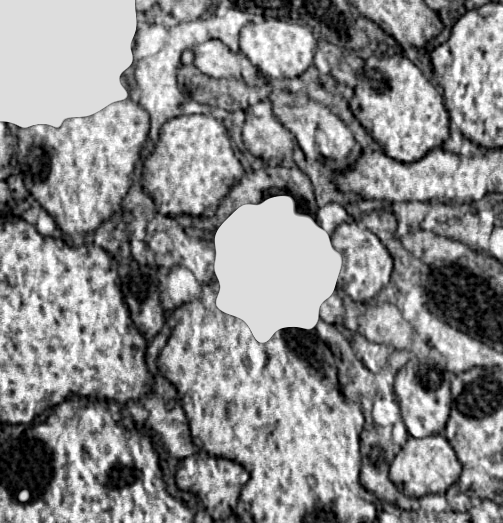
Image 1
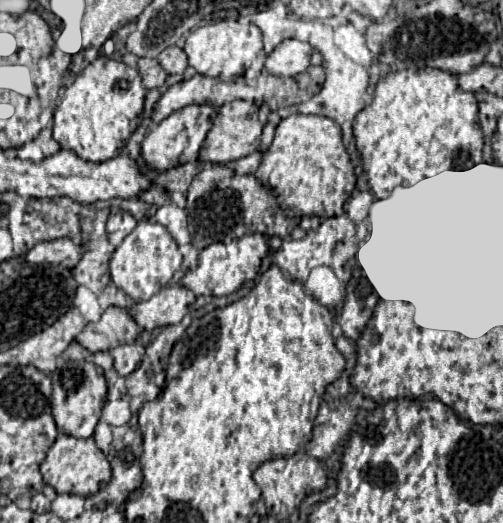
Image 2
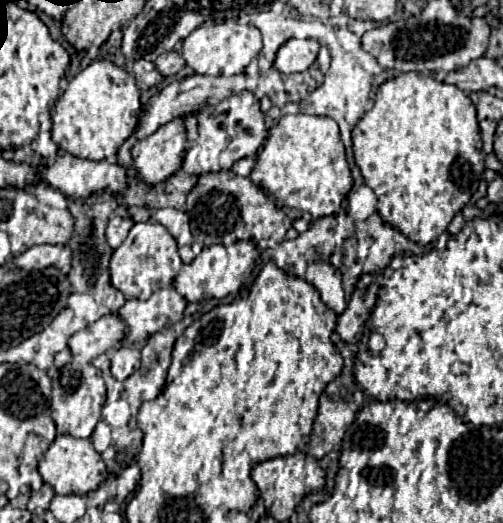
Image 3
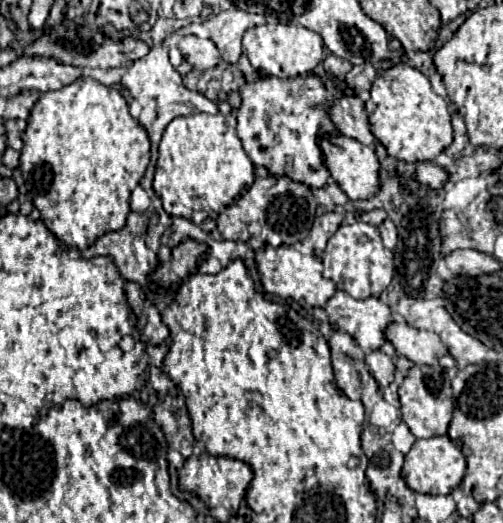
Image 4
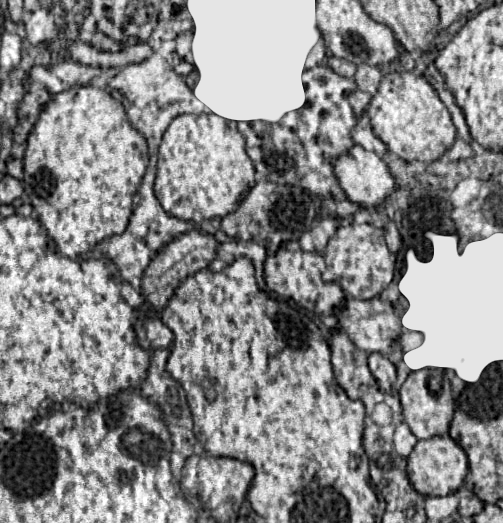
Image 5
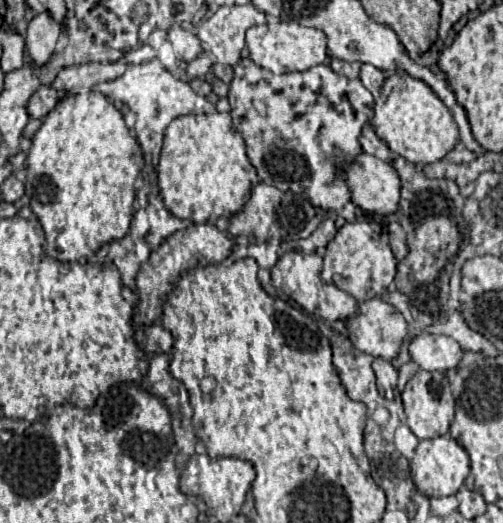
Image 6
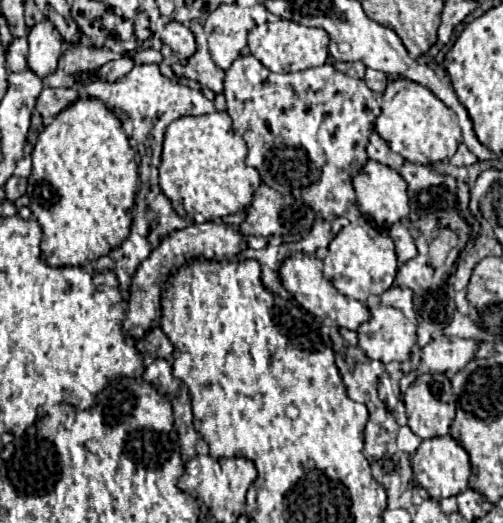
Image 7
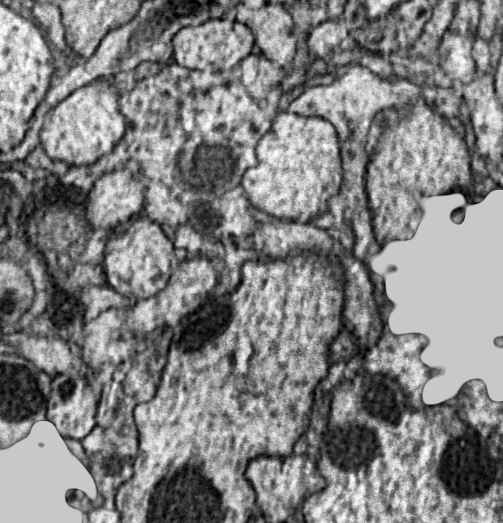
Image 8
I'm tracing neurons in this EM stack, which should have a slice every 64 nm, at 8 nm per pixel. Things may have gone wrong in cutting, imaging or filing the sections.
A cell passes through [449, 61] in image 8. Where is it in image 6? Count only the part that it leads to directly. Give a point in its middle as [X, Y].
[42, 36]

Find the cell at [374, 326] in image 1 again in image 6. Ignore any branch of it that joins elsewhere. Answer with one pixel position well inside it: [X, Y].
[432, 353]

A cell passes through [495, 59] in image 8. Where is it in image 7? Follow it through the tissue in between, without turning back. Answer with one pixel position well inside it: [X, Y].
[6, 38]

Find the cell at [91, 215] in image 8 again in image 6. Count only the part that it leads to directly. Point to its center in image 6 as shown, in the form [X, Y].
[374, 185]

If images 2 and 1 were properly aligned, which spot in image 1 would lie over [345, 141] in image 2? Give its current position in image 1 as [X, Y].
[157, 141]

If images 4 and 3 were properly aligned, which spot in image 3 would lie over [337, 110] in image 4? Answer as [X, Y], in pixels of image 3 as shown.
[165, 110]

